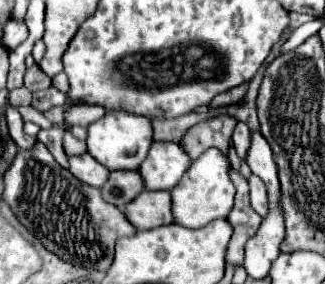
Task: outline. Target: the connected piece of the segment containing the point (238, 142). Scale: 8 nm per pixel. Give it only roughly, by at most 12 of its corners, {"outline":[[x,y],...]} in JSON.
{"outline":[[237,123],[233,147],[241,159],[249,153],[251,129]]}

